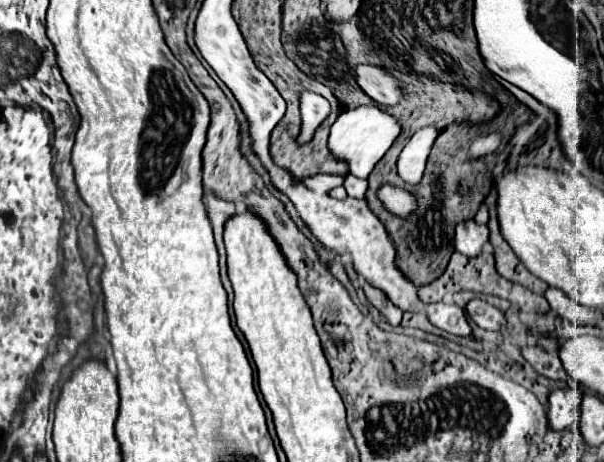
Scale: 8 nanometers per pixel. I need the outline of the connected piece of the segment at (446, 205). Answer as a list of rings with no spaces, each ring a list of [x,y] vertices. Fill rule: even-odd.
[[[400,121],[402,125],[402,131],[398,135],[398,139],[392,143],[392,147],[388,149],[388,153],[376,163],[376,169],[370,173],[368,177],[368,191],[366,191],[365,199],[368,199],[368,205],[370,209],[378,215],[378,219],[384,223],[388,235],[392,237],[394,245],[396,245],[396,263],[400,265],[400,271],[416,285],[424,285],[424,283],[430,283],[434,279],[438,279],[448,261],[450,261],[450,255],[454,253],[454,227],[460,223],[460,221],[466,221],[466,219],[472,219],[476,209],[480,207],[480,203],[484,201],[484,197],[488,195],[488,189],[470,189],[470,195],[460,195],[458,193],[458,185],[460,181],[476,181],[474,185],[476,187],[488,187],[488,177],[490,175],[490,165],[492,161],[496,161],[498,157],[490,157],[488,161],[470,161],[468,159],[468,147],[470,143],[482,135],[482,129],[484,125],[472,125],[472,123],[452,123],[448,125],[446,129],[440,131],[432,151],[430,151],[430,157],[428,157],[428,163],[426,163],[426,171],[424,171],[424,179],[420,181],[420,185],[406,185],[398,173],[396,173],[396,159],[400,155],[400,151],[404,149],[404,145],[408,143],[410,139],[410,131],[408,131],[408,121]],[[384,183],[390,183],[390,185],[398,185],[402,189],[408,189],[416,199],[418,199],[418,207],[414,213],[410,213],[408,217],[396,217],[392,215],[384,205],[382,201],[376,197],[376,191],[384,185]]]

